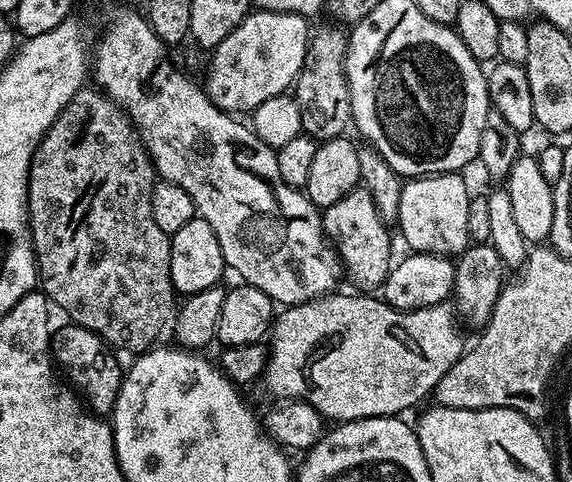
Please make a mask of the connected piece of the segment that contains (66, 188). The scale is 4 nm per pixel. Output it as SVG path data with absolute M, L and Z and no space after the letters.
M91 85L84 86L71 98L69 105L65 105L65 109L55 118L51 128L43 134L43 140L39 142L39 148L35 150L35 155L31 159L31 172L27 182L31 245L37 256L38 282L43 294L71 318L68 320L74 326L89 329L112 348L120 347L123 351L135 351L134 353L142 353L156 346L160 342L159 334L166 327L168 330L177 310L177 292L169 273L171 236L157 226L157 221L153 221L153 189L156 182L155 167L151 164L147 147L139 139L139 132L131 126L131 116L124 113L108 95Z

